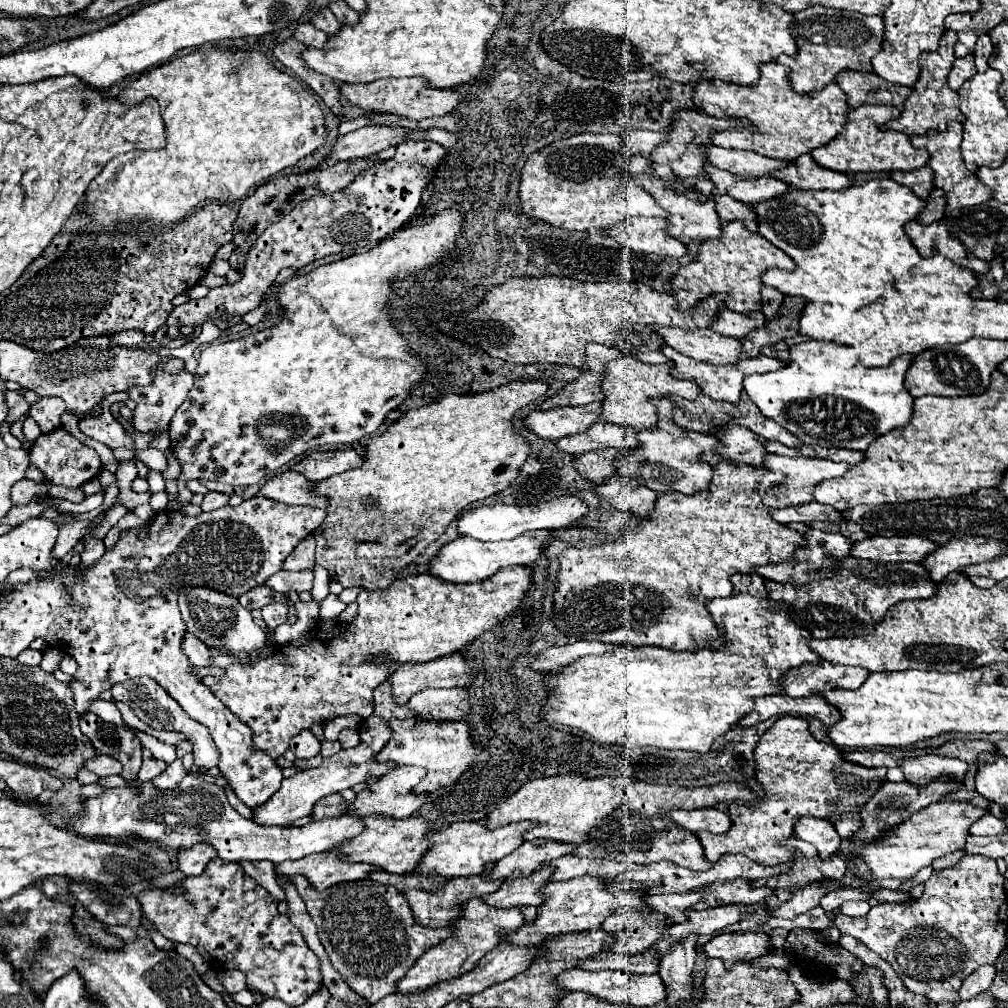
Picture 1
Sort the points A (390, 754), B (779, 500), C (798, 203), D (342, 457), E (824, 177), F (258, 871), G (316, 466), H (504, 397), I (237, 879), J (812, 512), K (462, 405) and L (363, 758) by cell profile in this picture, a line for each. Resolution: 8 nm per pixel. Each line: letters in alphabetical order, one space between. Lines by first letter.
A
B
C
D G
E
F
H K
I
J
L

